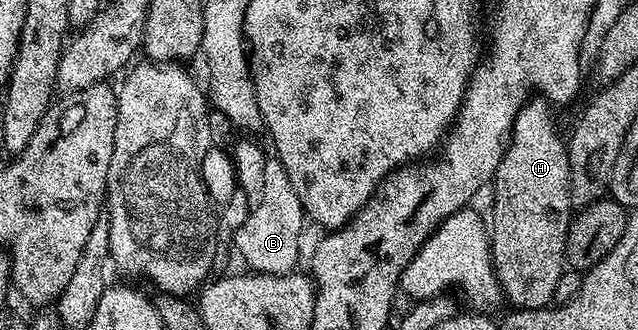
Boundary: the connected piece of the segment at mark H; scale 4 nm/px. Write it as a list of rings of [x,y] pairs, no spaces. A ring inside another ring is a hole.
[[[533,96],[526,102],[525,106],[515,116],[513,134],[509,138],[509,144],[505,148],[505,155],[499,164],[497,173],[491,183],[493,189],[493,222],[491,218],[491,261],[495,271],[495,280],[501,284],[501,290],[509,297],[510,307],[518,310],[543,310],[553,302],[555,296],[555,284],[559,284],[559,276],[567,269],[567,259],[565,256],[565,245],[567,244],[567,232],[571,221],[571,207],[569,205],[569,147],[566,139],[561,138],[557,131],[557,122],[553,119],[553,110],[550,103],[544,97]]]

